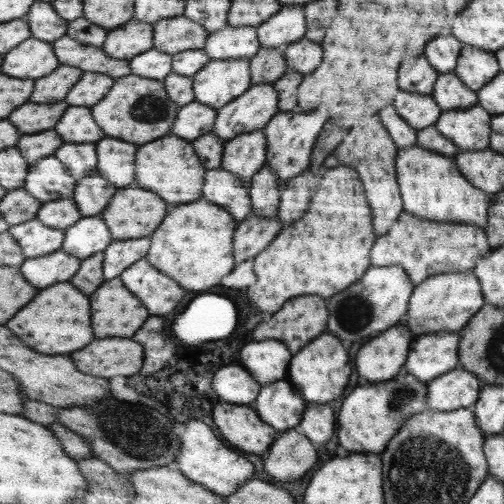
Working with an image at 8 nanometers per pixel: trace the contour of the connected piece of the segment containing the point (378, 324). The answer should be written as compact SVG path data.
M374 266L372 272L368 272L368 276L360 280L360 284L352 284L352 288L340 292L340 296L332 296L328 300L332 302L332 320L328 323L328 332L349 345L382 335L384 330L394 326L407 314L408 298L414 292L415 284L402 266Z

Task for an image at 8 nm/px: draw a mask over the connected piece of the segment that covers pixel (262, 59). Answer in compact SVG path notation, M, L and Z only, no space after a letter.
M262 48L250 59L251 84L273 84L286 70L283 48Z

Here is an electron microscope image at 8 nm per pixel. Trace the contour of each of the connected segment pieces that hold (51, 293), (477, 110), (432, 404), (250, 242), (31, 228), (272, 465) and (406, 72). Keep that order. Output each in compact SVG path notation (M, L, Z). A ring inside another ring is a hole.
M69 281L54 283L50 287L39 289L35 298L36 300L32 299L32 302L24 307L24 312L20 311L16 320L12 320L12 324L6 324L16 336L20 336L20 340L24 340L24 344L32 344L36 352L52 356L80 350L94 340L92 334L95 330L90 326L90 314L93 314L90 310L91 300L75 285Z
M478 103L470 108L444 110L436 121L439 132L459 146L459 150L486 150L491 135L491 113Z
M468 370L448 371L428 381L428 410L442 412L470 408L479 398L483 386L483 381Z
M250 214L236 229L234 235L235 258L244 262L260 254L278 236L282 222L274 218L262 218L260 214Z
M35 218L12 225L7 232L20 246L25 259L39 258L58 251L65 239L63 230L50 228Z
M294 428L290 431L279 433L275 442L263 455L264 472L274 478L274 480L296 480L300 476L304 476L314 464L316 464L316 450L312 446L312 442L308 440L303 433L296 432Z
M418 56L416 60L406 60L404 68L400 68L400 88L406 92L418 92L422 96L432 94L438 79L439 73L432 68L429 61L426 62L424 56Z

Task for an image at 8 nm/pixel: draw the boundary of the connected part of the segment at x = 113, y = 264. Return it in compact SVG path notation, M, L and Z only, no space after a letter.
M150 236L112 242L111 246L104 250L104 263L102 263L104 281L118 278L132 264L146 258L151 246Z

